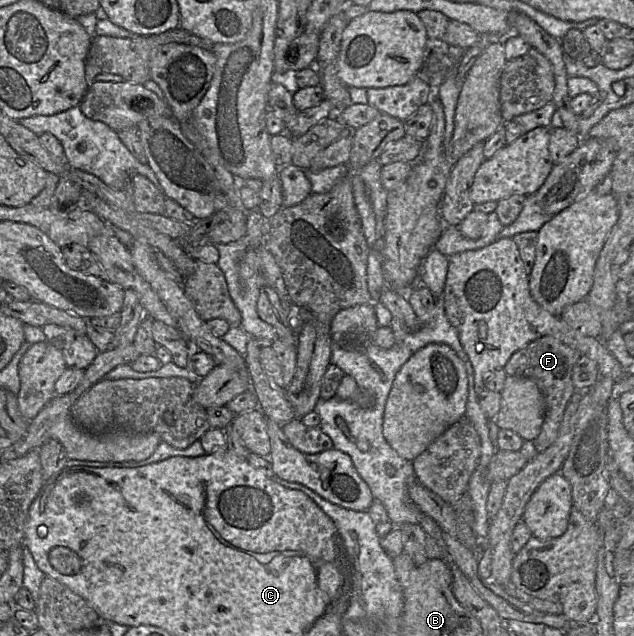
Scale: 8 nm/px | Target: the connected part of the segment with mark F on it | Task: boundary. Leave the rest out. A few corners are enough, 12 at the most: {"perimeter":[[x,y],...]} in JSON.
{"perimeter":[[546,335],[514,352],[508,376],[533,379],[545,402],[538,453],[557,439],[576,390],[579,351]]}

